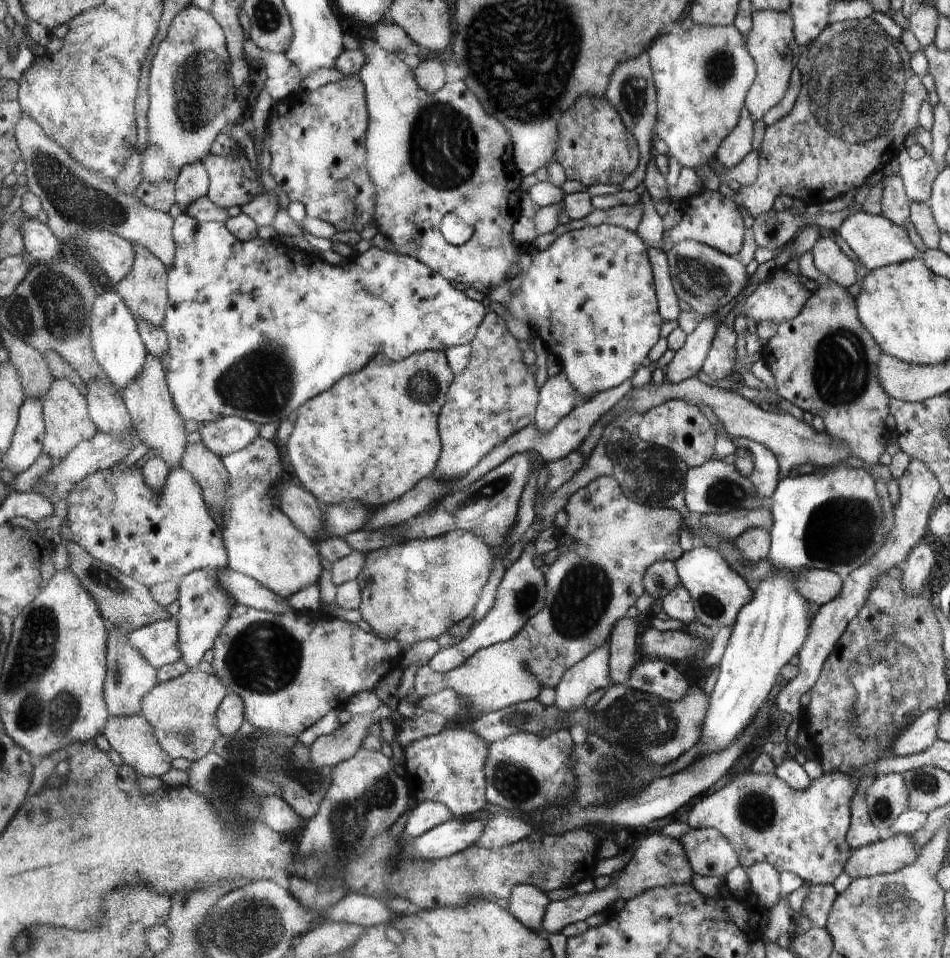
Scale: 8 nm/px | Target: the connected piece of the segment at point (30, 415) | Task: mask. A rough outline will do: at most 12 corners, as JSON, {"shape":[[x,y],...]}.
{"shape":[[28,397],[4,463],[14,474],[44,451],[43,400]]}

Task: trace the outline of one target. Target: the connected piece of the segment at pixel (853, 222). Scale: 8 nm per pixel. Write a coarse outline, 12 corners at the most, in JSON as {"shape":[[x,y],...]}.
{"shape":[[862,208],[838,231],[868,270],[920,255],[904,228]]}

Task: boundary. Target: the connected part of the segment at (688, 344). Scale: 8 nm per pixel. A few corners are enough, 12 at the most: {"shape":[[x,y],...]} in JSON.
{"shape":[[700,317],[659,376],[671,383],[697,376],[720,324]]}

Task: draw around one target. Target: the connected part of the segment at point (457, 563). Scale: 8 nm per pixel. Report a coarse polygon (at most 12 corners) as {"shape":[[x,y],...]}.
{"shape":[[468,531],[366,554],[362,618],[410,648],[478,602],[498,548]]}

